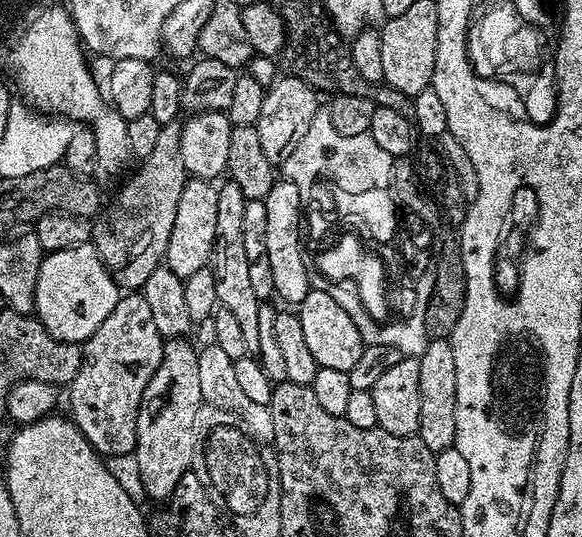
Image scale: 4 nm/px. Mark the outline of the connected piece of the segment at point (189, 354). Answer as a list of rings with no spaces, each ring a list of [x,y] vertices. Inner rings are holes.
[[[170,338],[165,341],[162,364],[150,376],[142,404],[136,417],[136,449],[138,472],[142,472],[142,488],[149,499],[167,500],[178,488],[178,480],[193,469],[196,460],[196,417],[202,405],[202,388],[198,388],[198,350],[188,340]]]

